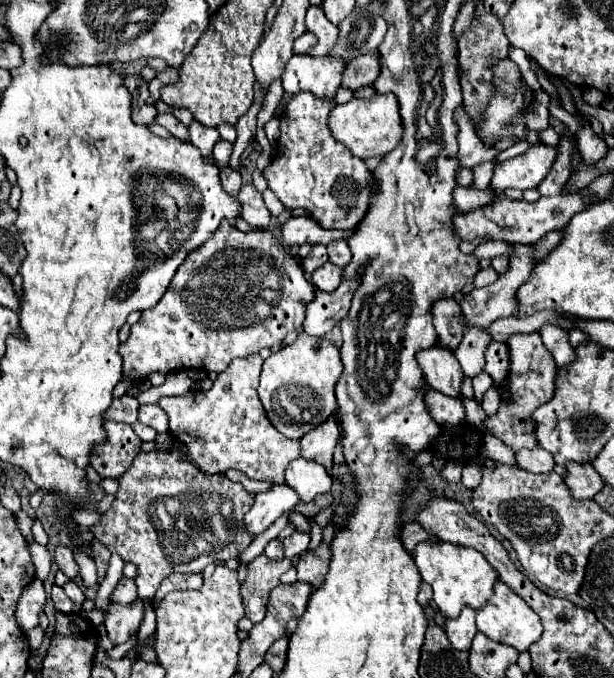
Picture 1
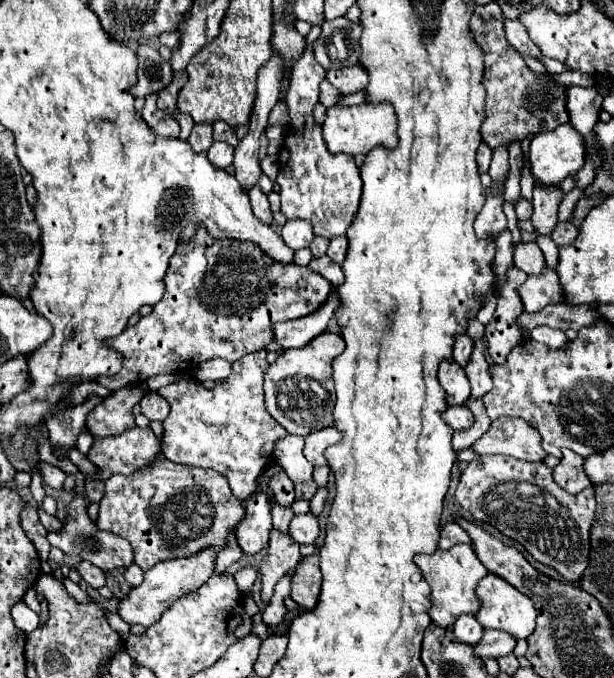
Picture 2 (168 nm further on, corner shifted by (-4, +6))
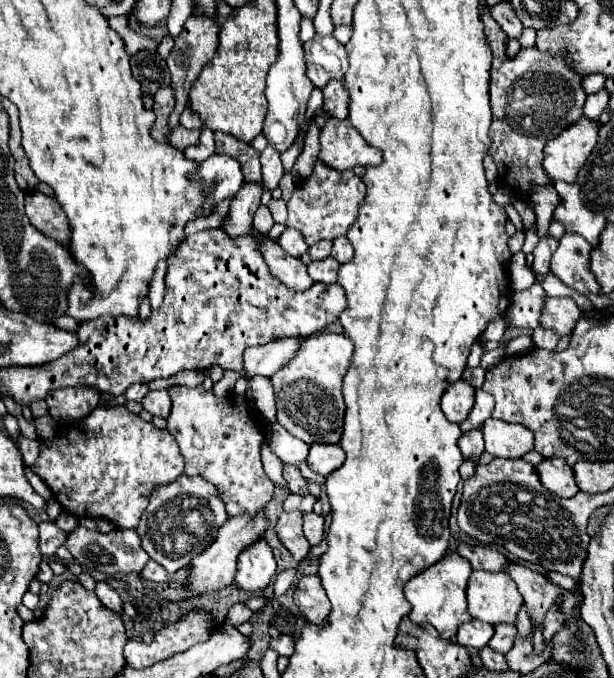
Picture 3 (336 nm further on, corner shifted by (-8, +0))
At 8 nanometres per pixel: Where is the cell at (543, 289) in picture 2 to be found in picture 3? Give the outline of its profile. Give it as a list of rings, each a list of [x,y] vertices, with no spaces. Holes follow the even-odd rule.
[[[546,297],[546,307],[542,307],[540,325],[550,327],[560,337],[572,333],[576,321],[582,317],[582,309],[570,297]]]

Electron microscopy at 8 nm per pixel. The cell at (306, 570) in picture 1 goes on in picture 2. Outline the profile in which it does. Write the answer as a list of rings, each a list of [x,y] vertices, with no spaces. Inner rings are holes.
[[[308,555],[296,567],[292,575],[292,593],[290,597],[304,609],[314,609],[320,595],[322,573],[318,565],[318,555]]]

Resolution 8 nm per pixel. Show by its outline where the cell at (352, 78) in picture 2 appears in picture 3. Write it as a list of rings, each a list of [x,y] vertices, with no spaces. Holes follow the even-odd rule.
[[[332,79],[324,89],[324,111],[328,111],[332,117],[346,119],[348,117],[348,103],[350,95],[346,95],[344,79]]]

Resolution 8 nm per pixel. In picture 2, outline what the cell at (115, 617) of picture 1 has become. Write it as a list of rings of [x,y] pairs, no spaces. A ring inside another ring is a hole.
[[[202,549],[200,553],[196,553],[192,557],[172,559],[172,561],[154,565],[152,569],[148,569],[144,573],[144,581],[138,587],[134,587],[124,601],[120,601],[120,607],[118,607],[120,617],[130,625],[134,625],[134,623],[144,625],[144,627],[154,625],[154,621],[158,621],[158,617],[162,617],[162,613],[176,599],[192,593],[194,589],[200,589],[214,575],[214,567],[216,567],[216,551],[214,549]]]

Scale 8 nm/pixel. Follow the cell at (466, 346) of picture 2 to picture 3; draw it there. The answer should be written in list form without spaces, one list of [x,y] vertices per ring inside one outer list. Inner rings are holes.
[[[474,367],[474,369],[466,369],[464,371],[464,375],[462,375],[462,379],[464,381],[468,381],[472,387],[482,387],[482,383],[484,383],[484,369],[482,367]]]

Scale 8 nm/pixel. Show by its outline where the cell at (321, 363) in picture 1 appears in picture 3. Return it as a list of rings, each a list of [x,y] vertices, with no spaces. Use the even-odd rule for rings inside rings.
[[[314,333],[314,335],[306,337],[306,341],[300,345],[296,357],[286,367],[282,367],[276,375],[268,377],[274,387],[274,395],[276,395],[276,409],[278,409],[276,421],[290,435],[302,439],[308,445],[312,445],[312,443],[338,443],[340,441],[342,423],[344,423],[344,399],[340,393],[340,387],[342,387],[342,377],[348,371],[352,351],[354,351],[354,345],[346,335]]]

